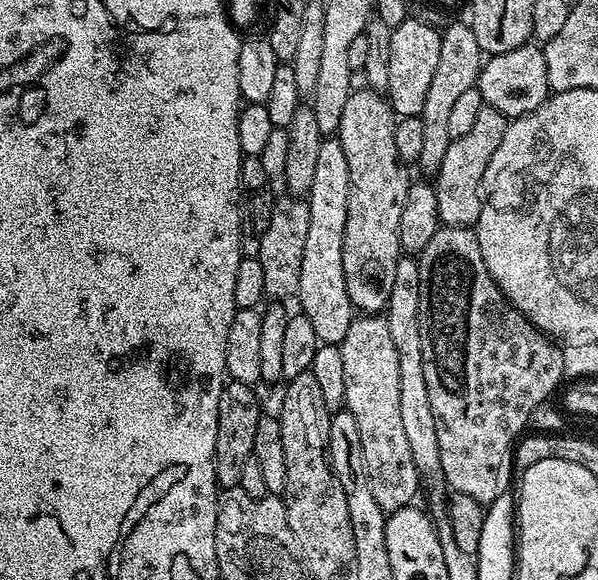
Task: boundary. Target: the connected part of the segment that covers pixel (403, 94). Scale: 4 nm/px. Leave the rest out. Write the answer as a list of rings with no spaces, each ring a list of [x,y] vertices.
[[[409,17],[393,28],[389,41],[389,85],[385,98],[396,116],[422,116],[425,109],[425,92],[433,81],[437,69],[437,56],[441,54],[441,31],[423,22],[422,18]]]

